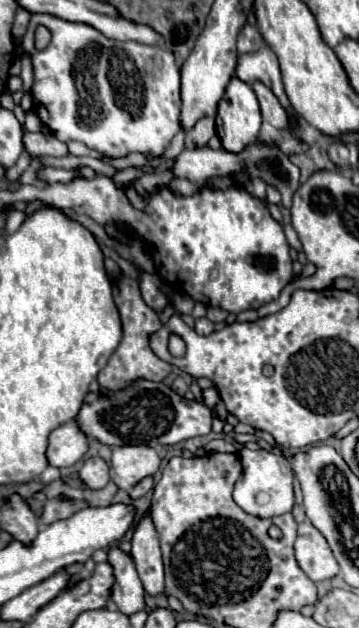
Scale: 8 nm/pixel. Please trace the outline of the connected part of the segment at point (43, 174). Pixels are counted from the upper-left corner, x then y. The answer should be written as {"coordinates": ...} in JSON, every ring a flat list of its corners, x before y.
{"coordinates":[[40,167,38,169,38,179,46,183,68,183,76,177,76,171,64,171,64,169,54,169,54,167]]}

